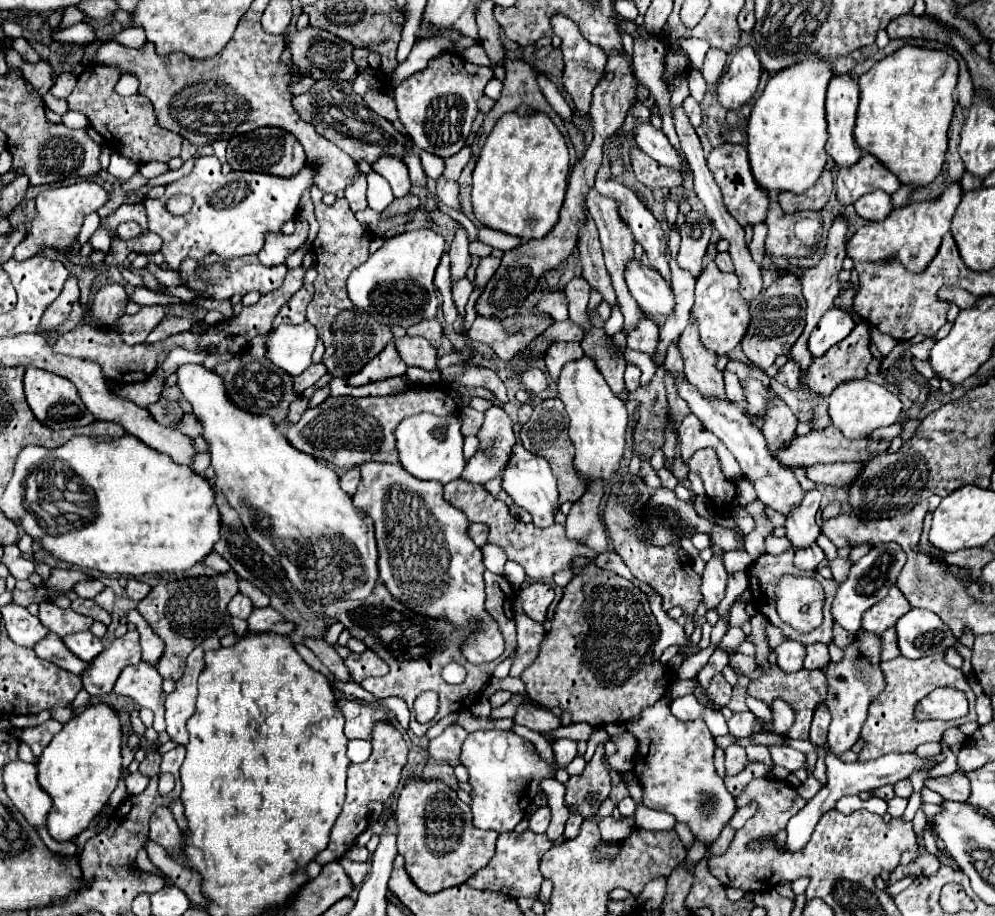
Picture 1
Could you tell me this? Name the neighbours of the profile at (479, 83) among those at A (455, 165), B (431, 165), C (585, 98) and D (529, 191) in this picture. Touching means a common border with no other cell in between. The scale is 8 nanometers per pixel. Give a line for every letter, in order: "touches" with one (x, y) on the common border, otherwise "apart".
A: touches (455, 153)
B: touches (431, 153)
C: apart
D: apart

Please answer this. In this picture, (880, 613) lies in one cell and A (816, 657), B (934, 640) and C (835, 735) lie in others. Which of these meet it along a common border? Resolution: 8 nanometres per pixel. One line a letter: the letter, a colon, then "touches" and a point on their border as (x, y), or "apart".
A: apart
B: touches (901, 616)
C: touches (870, 632)

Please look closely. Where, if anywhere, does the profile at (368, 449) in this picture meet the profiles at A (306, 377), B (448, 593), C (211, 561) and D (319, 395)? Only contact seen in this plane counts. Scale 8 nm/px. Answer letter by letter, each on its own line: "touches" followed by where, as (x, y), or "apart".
A: apart
B: touches (379, 461)
C: apart
D: touches (320, 403)

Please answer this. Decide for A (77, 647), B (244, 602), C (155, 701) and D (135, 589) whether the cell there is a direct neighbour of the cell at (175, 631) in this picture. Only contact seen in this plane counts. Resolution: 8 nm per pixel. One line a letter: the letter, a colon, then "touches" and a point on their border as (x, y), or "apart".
A: apart
B: touches (229, 602)
C: touches (159, 673)
D: touches (146, 595)

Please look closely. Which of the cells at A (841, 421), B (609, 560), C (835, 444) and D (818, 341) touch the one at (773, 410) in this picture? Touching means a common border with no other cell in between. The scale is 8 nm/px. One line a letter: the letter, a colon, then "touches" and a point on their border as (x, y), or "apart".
A: apart
B: apart
C: touches (786, 447)
D: apart

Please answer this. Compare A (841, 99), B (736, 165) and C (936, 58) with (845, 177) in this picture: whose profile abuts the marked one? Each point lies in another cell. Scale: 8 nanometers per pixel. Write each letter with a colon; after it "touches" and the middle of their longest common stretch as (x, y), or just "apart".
A: touches (853, 164)
B: apart
C: touches (883, 166)

